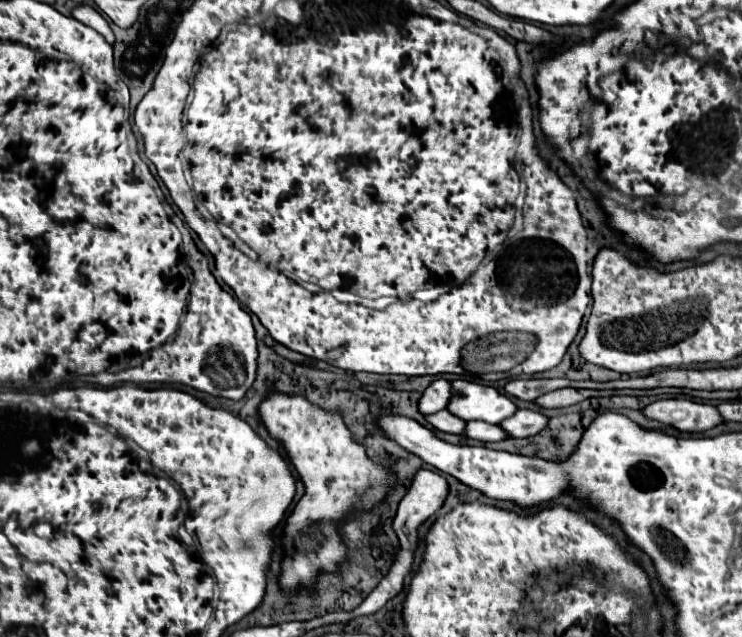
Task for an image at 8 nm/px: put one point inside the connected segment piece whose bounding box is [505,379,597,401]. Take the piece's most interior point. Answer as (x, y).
(525, 389)

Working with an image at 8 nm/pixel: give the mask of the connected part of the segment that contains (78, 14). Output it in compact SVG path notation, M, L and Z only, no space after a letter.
M87 3L77 5L71 15L73 15L77 21L85 23L87 27L93 27L103 39L107 39L107 43L113 43L113 41L115 41L111 29L109 29L109 25L107 25L107 21L105 21L105 19L101 17L101 13L99 13L97 9L93 9L91 5L87 5Z

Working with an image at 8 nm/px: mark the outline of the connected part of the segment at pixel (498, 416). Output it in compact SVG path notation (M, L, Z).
M457 379L451 381L451 391L453 391L453 399L449 401L447 411L451 411L455 417L463 421L479 419L495 425L517 411L515 403L493 387Z

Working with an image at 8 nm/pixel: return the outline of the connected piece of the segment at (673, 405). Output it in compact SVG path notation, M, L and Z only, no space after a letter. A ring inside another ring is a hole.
M657 399L643 407L641 413L665 427L679 429L681 433L703 433L723 421L713 405L689 399Z

